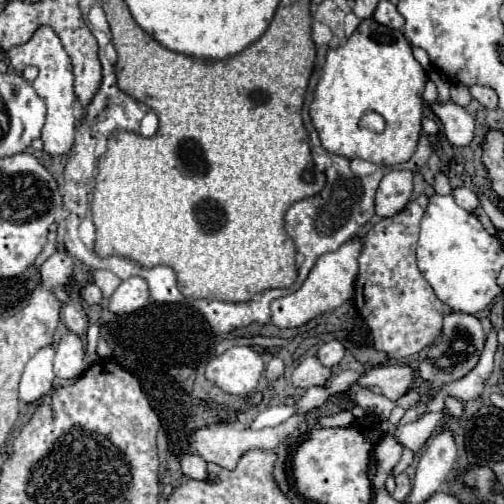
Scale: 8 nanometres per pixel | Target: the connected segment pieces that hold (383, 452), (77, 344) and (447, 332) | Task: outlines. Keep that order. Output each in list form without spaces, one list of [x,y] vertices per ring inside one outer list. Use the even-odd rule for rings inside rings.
[[[383,436],[383,438],[375,444],[375,456],[377,456],[377,460],[381,462],[381,464],[377,466],[375,478],[373,478],[373,490],[375,490],[375,492],[385,484],[387,474],[389,474],[389,470],[399,462],[401,452],[403,452],[403,446],[397,444],[393,436]]]
[[[75,332],[61,336],[55,354],[55,376],[57,378],[77,378],[83,374],[83,342]]]
[[[449,312],[443,318],[443,330],[437,342],[427,350],[425,358],[421,360],[417,372],[429,384],[429,396],[435,396],[445,384],[451,384],[463,378],[469,370],[475,368],[481,352],[485,346],[485,332],[477,316],[463,314],[463,312]]]

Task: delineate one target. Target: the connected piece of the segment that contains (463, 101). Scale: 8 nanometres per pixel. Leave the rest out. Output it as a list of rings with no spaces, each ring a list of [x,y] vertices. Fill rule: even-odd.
[[[453,84],[451,86],[451,100],[457,104],[457,106],[467,106],[471,102],[471,94],[465,86],[461,84]]]

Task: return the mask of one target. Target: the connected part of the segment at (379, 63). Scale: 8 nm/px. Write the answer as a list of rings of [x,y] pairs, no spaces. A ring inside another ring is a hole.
[[[373,18],[361,20],[343,46],[327,50],[323,74],[315,88],[311,120],[323,148],[345,158],[361,158],[379,166],[407,162],[413,156],[421,134],[421,96],[425,82],[427,76],[413,58],[411,44],[399,30],[387,28]],[[371,110],[385,118],[385,132],[359,130],[361,116]]]

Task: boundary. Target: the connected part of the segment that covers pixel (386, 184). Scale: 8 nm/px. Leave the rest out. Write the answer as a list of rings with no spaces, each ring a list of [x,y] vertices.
[[[411,170],[389,172],[377,188],[375,214],[381,218],[387,218],[387,216],[401,212],[411,198],[411,188],[413,188],[413,172]]]

